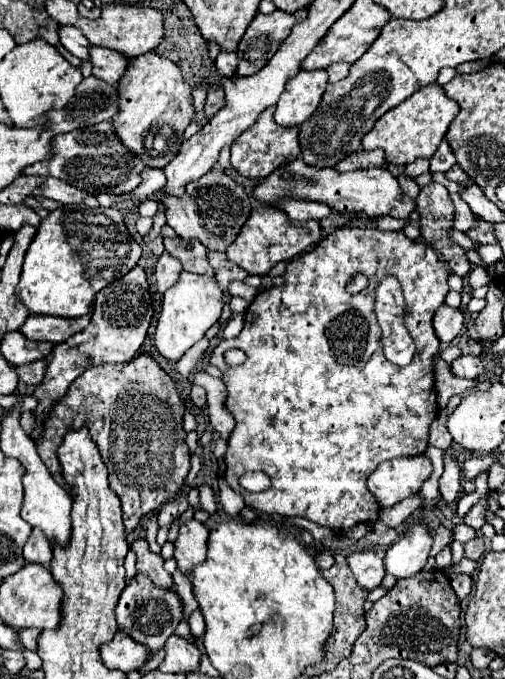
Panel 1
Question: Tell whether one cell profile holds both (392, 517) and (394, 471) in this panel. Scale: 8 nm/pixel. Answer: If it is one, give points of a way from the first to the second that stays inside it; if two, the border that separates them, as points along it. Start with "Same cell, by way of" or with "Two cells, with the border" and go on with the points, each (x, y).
Two cells, with the border (382, 509), (391, 508), (391, 506), (397, 505), (397, 502), (401, 502), (401, 500), (419, 492)

